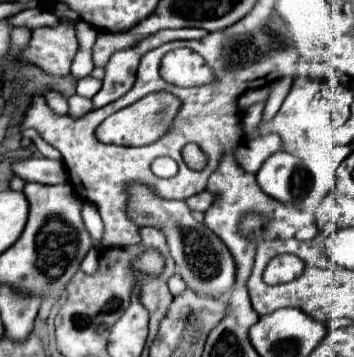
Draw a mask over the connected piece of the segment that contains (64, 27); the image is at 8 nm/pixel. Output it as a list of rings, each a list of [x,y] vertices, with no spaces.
[[[60,21],[54,27],[36,27],[20,57],[50,75],[68,75],[76,51],[78,39],[74,25]]]

